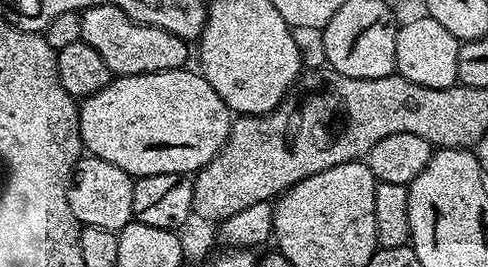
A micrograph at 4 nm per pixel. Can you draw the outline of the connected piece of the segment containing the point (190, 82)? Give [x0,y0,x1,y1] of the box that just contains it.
[77,67,231,179]

